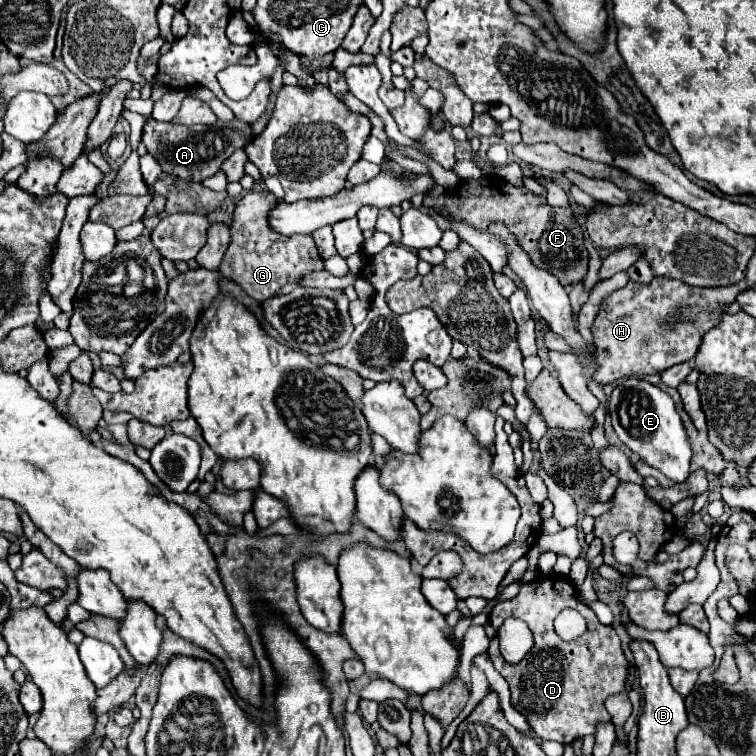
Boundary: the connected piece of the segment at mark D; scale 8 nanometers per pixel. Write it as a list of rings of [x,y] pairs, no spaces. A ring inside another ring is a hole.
[[[549,575],[537,577],[527,587],[523,587],[517,597],[495,605],[491,611],[491,625],[495,629],[507,617],[523,619],[535,639],[533,649],[519,663],[507,663],[499,651],[499,639],[491,639],[489,657],[495,669],[505,677],[511,687],[511,703],[513,707],[529,721],[533,731],[551,741],[559,741],[563,745],[573,743],[586,735],[595,733],[595,725],[601,721],[611,721],[605,699],[609,695],[623,693],[623,681],[627,671],[627,659],[621,649],[621,639],[611,625],[603,625],[593,609],[577,601],[577,589],[573,581],[565,575]],[[563,607],[575,607],[583,617],[587,617],[587,633],[575,641],[563,641],[555,629],[553,619]]]

